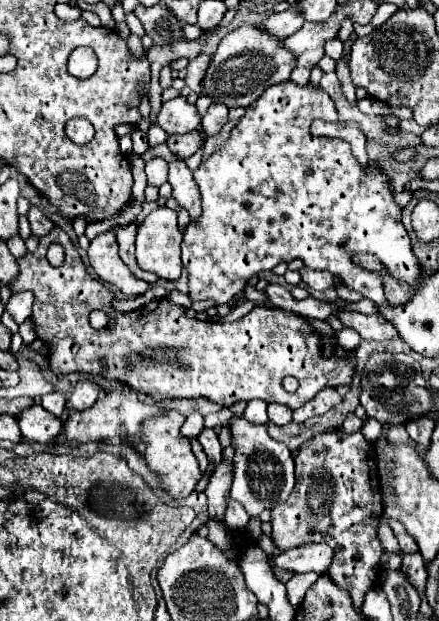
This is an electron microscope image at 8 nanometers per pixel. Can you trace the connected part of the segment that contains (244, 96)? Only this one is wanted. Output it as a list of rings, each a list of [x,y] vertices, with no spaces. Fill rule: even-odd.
[[[244,24],[234,32],[226,34],[212,56],[212,62],[202,78],[202,92],[212,98],[212,102],[224,104],[226,108],[246,108],[250,106],[268,86],[284,82],[290,78],[294,68],[294,54],[282,48],[280,40],[266,34],[258,26]]]

